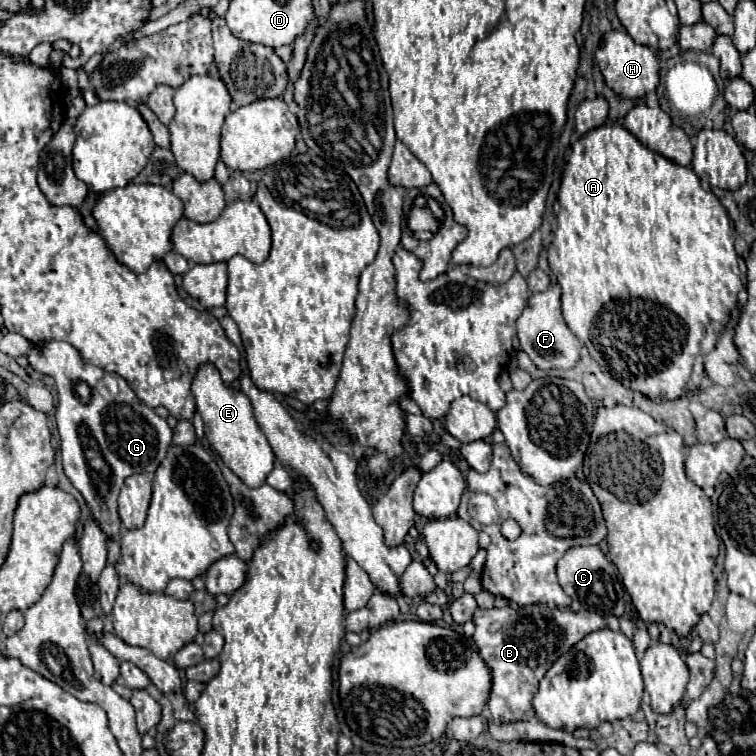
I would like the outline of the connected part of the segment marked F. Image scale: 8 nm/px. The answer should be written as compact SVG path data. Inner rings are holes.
M550 284L548 290L532 294L528 300L528 306L516 320L516 332L520 340L520 350L530 356L530 360L540 368L540 370L568 370L578 362L580 356L580 340L570 332L566 326L562 312L560 312L560 286Z

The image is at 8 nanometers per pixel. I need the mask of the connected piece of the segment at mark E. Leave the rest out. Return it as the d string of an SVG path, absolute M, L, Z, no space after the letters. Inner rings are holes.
M212 364L200 366L192 382L192 394L196 398L198 414L204 420L204 432L210 448L248 488L262 486L274 468L274 452L254 420L250 400L240 390L226 386Z

